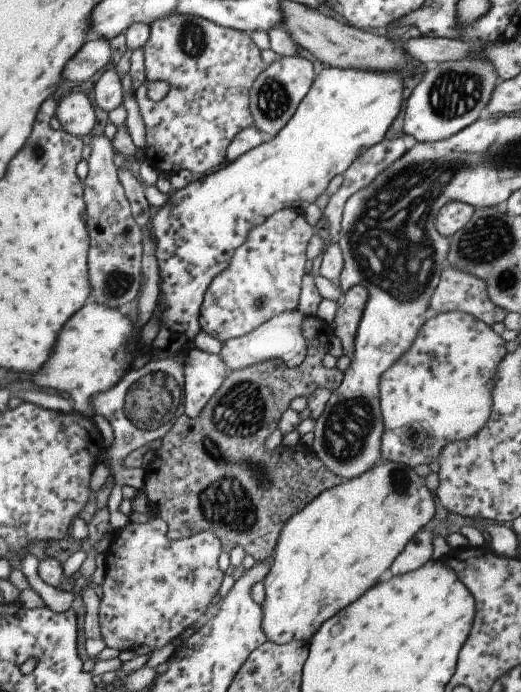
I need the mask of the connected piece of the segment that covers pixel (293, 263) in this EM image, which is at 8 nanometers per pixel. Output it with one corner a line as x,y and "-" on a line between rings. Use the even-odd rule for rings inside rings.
290,208
274,212
259,226
250,229
245,242
232,254
228,267
211,280
204,292
198,318
200,330
222,343
255,330
274,316
299,308
305,246
312,234
313,227
307,224
302,212

